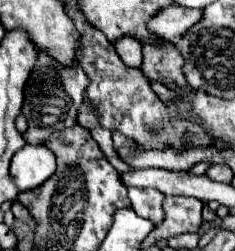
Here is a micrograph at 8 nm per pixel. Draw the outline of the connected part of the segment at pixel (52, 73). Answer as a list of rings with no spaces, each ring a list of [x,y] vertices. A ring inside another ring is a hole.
[[[41,52],[37,58],[37,64],[27,80],[27,86],[25,86],[23,114],[25,114],[27,124],[29,124],[27,132],[23,134],[25,142],[27,144],[43,144],[43,142],[47,142],[47,138],[53,132],[75,126],[87,86],[89,86],[89,80],[77,62],[69,68],[51,70],[51,58]]]

